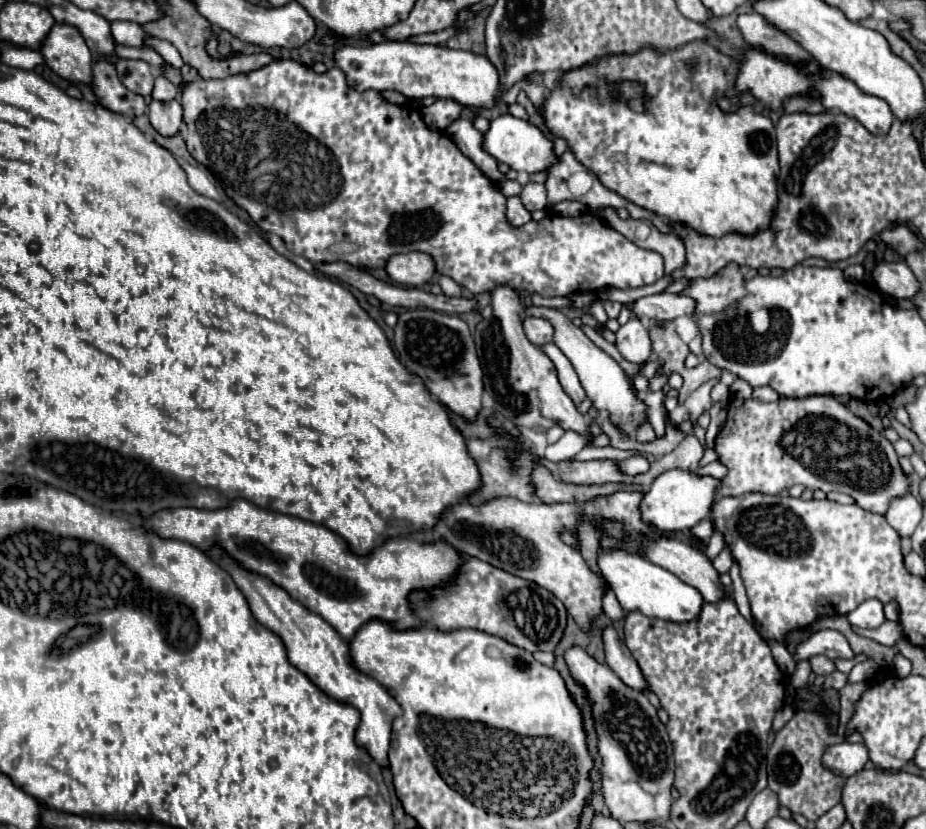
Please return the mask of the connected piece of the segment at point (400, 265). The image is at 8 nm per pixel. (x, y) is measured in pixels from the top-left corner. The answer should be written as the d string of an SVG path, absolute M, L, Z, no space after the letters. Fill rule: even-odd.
M410 251L390 257L386 273L392 281L408 287L422 287L436 277L436 263L428 253Z

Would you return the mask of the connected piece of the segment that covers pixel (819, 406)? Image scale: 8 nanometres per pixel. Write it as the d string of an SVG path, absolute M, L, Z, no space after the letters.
M782 397L774 403L762 403L756 399L732 399L728 405L728 419L720 429L714 445L718 459L728 467L728 475L718 487L718 497L738 497L746 491L778 495L782 489L792 485L804 485L810 491L840 491L856 499L856 503L870 513L886 513L890 499L908 493L906 475L898 465L898 455L892 443L872 429L866 421L856 417L848 407L834 397L804 397L788 399Z

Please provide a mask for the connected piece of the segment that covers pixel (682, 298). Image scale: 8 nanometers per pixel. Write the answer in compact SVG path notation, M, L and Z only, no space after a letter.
M660 293L642 297L634 305L634 315L644 319L658 319L658 321L674 321L684 315L696 313L696 301L688 295L672 295L672 293Z

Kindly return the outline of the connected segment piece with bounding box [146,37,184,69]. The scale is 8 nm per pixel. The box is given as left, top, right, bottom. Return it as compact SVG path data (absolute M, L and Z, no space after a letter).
M148 39L146 41L146 45L150 45L154 51L158 51L162 57L164 57L164 61L168 63L168 65L172 65L174 69L182 69L182 57L180 57L180 53L178 53L178 49L172 45L172 43L168 43L168 41L162 41L162 39Z

